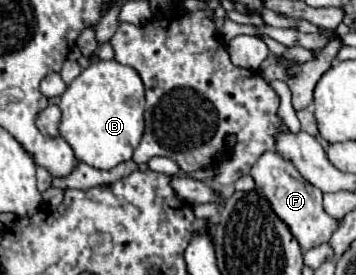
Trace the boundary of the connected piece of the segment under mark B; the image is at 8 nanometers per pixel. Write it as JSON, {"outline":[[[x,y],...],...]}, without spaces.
{"outline":[[[98,61],[84,69],[60,97],[60,135],[70,143],[76,159],[96,169],[112,169],[132,159],[144,133],[144,85],[136,69],[118,61]]]}

